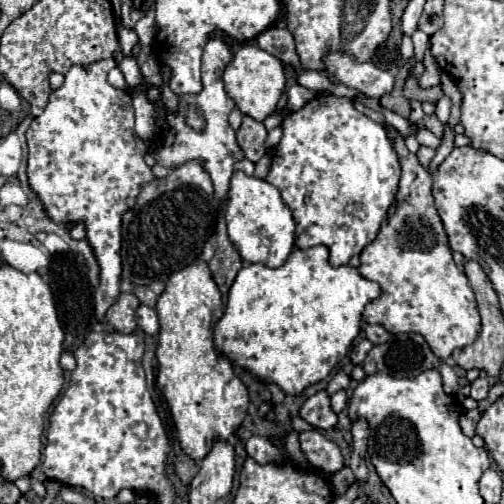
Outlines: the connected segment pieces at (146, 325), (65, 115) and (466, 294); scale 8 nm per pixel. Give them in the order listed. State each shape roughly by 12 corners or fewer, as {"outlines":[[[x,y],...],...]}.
{"outlines":[[[140,306],[138,328],[150,336],[158,334],[158,314],[154,308]],[[114,58],[72,66],[32,120],[28,182],[84,224],[96,318],[120,294],[126,200],[156,180]],[[402,136],[396,204],[362,250],[382,286],[364,310],[422,334],[440,360],[480,316],[434,206],[432,176]]]}

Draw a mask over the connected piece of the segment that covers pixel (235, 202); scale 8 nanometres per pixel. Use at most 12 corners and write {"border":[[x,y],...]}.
{"border":[[234,172],[228,236],[246,262],[282,266],[294,218],[278,188]]}

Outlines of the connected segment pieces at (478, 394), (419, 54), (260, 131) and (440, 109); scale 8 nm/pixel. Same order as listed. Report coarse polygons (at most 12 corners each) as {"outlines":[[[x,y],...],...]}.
{"outlines":[[[480,376],[472,384],[470,396],[474,400],[488,398],[490,384],[486,376]],[[416,30],[411,39],[416,60],[424,58],[428,36]],[[242,118],[236,132],[238,146],[250,162],[266,152],[266,128],[262,122]],[[442,96],[436,104],[436,116],[444,126],[450,116],[450,100]]]}

